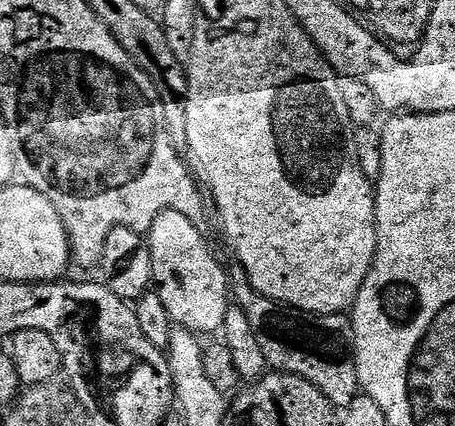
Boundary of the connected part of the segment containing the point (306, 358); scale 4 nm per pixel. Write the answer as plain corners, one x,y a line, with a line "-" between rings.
246,280
240,282
238,305
249,316
249,324
253,324
253,332
261,344
261,352
265,352
268,367
272,371
292,374
313,384
336,408
346,408
353,404
353,400
361,393
361,387
355,363
355,329
351,327
350,317
346,313
306,314
304,310
293,310
282,302
261,297
251,287
250,282

